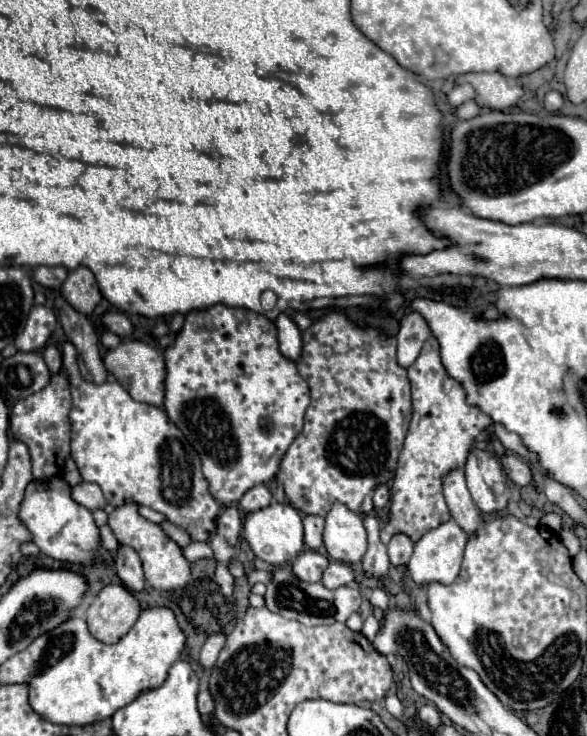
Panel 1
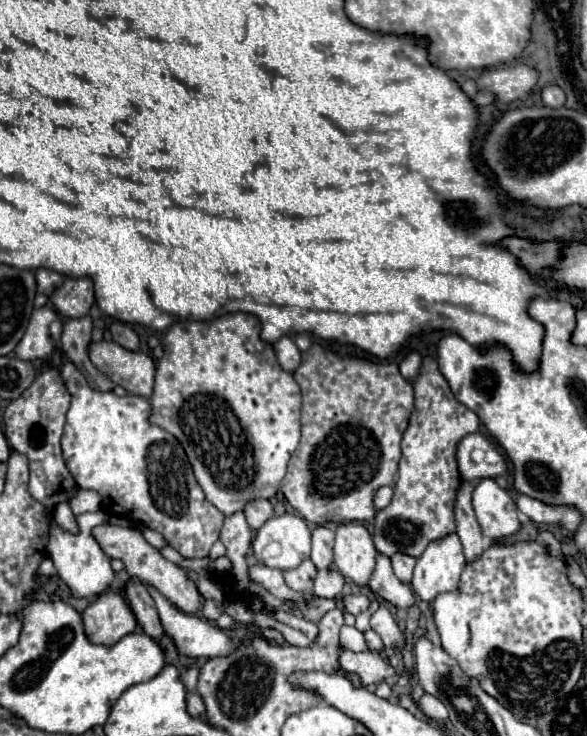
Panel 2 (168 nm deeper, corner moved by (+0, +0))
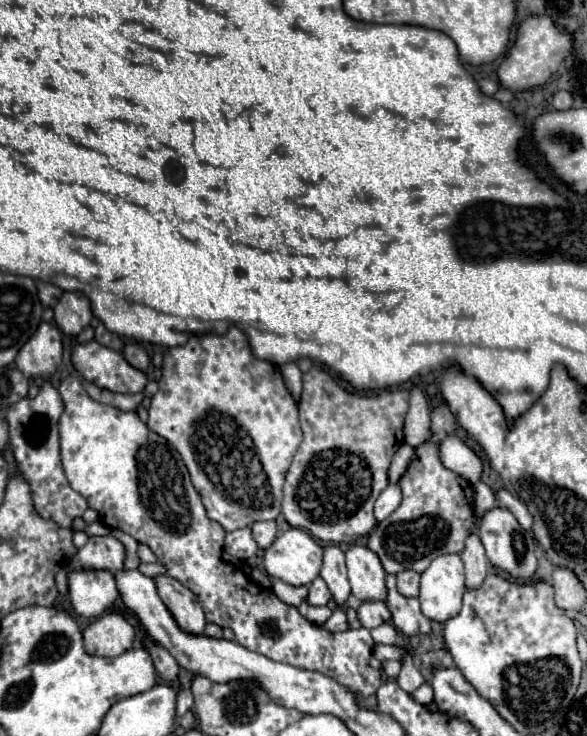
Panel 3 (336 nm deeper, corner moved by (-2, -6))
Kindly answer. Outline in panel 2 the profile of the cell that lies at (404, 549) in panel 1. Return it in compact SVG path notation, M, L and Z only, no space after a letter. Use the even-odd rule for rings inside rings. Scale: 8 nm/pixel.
M396 553L396 555L390 557L390 561L392 561L392 567L394 567L394 575L402 583L410 583L412 571L414 571L414 565L416 565L416 559L414 557L408 557L408 555L402 555L402 553Z

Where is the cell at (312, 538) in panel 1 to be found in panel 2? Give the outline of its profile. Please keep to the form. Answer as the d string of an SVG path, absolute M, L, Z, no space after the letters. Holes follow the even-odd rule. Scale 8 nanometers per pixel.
M316 527L312 531L312 561L318 569L330 569L334 563L332 557L334 531L330 527Z

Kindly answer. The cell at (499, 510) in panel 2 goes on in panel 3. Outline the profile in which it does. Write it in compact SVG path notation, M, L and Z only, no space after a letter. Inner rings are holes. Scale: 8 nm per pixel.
M492 507L480 519L480 541L486 547L486 557L494 567L500 567L510 573L514 581L532 581L536 575L536 541L524 539L524 529L516 521L516 517L506 507Z

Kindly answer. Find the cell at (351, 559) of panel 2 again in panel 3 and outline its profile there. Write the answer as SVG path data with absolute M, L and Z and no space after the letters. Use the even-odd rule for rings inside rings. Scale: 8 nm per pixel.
M350 545L346 549L346 567L352 595L360 601L382 601L386 595L386 571L374 551L366 545Z

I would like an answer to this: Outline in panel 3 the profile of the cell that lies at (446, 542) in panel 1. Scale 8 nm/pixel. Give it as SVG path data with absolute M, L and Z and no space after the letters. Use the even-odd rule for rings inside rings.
M458 553L436 557L420 579L420 605L428 619L444 623L462 607L464 565Z

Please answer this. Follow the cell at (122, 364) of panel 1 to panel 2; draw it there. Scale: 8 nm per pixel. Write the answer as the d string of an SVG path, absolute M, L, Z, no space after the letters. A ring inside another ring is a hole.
M92 341L88 357L94 367L110 377L112 383L122 385L128 393L150 397L154 385L154 361L140 353L128 351L114 341Z

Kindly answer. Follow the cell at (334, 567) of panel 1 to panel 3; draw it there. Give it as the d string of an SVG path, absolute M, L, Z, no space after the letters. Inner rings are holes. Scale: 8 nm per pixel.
M316 577L312 583L310 583L310 593L308 593L308 599L306 599L310 605L328 605L332 601L332 593L328 589L328 585L324 583L324 579Z

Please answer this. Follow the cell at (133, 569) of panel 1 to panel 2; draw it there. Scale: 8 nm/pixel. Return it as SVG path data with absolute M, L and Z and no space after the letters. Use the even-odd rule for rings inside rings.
M130 581L128 587L126 587L126 595L128 595L128 601L130 601L132 613L138 621L138 625L142 627L142 633L160 643L164 629L160 625L158 613L154 609L154 601L152 601L150 593L146 591L146 587L138 581Z

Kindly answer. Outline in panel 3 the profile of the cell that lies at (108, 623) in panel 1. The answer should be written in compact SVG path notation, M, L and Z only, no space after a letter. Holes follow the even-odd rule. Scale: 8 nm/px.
M104 613L84 629L84 649L90 655L116 657L134 645L134 627L120 613Z

